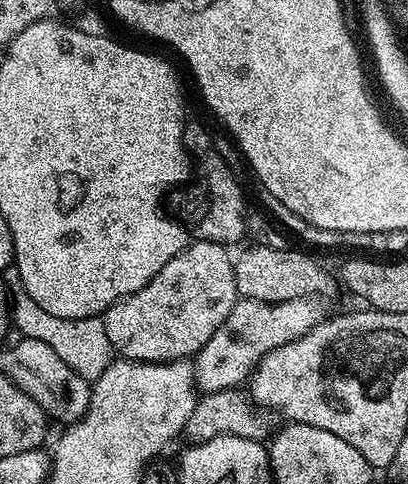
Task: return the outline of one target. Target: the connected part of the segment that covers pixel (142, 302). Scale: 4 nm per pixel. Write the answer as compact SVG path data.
M194 239L140 291L121 297L101 314L111 350L128 361L184 361L193 358L239 301L234 263L227 246Z

